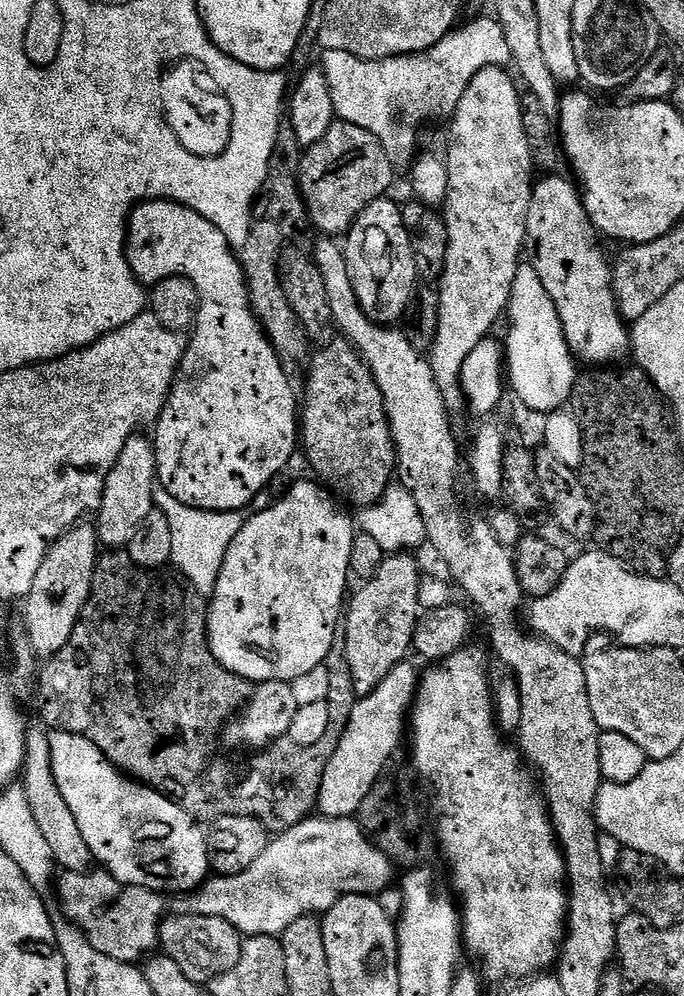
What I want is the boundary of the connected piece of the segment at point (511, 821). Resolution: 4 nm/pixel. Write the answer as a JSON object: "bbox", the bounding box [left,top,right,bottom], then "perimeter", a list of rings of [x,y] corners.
{"bbox":[410,646,568,980],"perimeter":[[[465,646],[453,656],[433,663],[428,673],[421,675],[418,680],[416,695],[410,709],[410,736],[412,732],[412,764],[416,772],[432,787],[436,795],[436,808],[440,811],[440,821],[435,821],[434,828],[438,833],[438,848],[448,859],[448,868],[452,871],[452,884],[455,895],[458,897],[459,907],[462,909],[462,944],[480,959],[479,967],[485,973],[489,972],[494,979],[500,980],[503,976],[512,978],[532,978],[537,974],[544,974],[548,968],[557,963],[560,954],[560,941],[566,930],[568,914],[568,889],[566,887],[566,861],[564,850],[558,843],[558,837],[552,822],[545,797],[538,791],[538,784],[524,777],[525,765],[522,756],[515,747],[512,748],[500,737],[496,709],[494,707],[494,688],[488,685],[488,656],[480,648]]]}

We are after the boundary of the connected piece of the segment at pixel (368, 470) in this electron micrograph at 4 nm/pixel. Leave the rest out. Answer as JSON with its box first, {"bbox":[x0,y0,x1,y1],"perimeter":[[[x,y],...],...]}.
{"bbox":[298,338,396,510],"perimeter":[[[336,338],[333,344],[326,345],[317,356],[315,353],[307,365],[307,372],[308,385],[304,388],[304,396],[302,392],[302,415],[298,420],[302,452],[308,455],[309,466],[321,476],[319,479],[333,493],[344,492],[345,498],[356,510],[369,508],[383,498],[384,491],[393,483],[396,466],[396,446],[392,442],[388,419],[384,416],[384,404],[380,401],[376,380],[356,349],[343,338]]]}

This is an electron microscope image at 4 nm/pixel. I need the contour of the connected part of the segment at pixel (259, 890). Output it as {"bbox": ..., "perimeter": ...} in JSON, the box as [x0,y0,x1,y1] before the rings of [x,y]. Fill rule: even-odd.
{"bbox":[171,818,394,937],"perimeter":[[[309,818],[298,822],[290,830],[273,835],[266,850],[242,874],[233,876],[213,875],[198,890],[181,895],[172,904],[171,911],[182,916],[213,916],[230,922],[245,937],[283,937],[290,922],[313,914],[329,912],[344,896],[375,897],[392,880],[394,865],[377,850],[376,845],[365,836],[355,819],[329,820]]]}

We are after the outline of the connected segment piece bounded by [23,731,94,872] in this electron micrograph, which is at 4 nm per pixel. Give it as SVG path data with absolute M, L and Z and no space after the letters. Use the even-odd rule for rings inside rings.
M32 731L27 733L23 771L26 776L28 772L28 784L25 783L23 789L30 802L30 814L34 814L34 822L38 822L38 830L46 834L46 842L50 845L53 861L59 867L61 864L64 872L89 871L93 867L94 848L88 843L79 815L73 812L66 798L62 798L62 790L58 790L58 782L54 782L50 746L45 733Z

